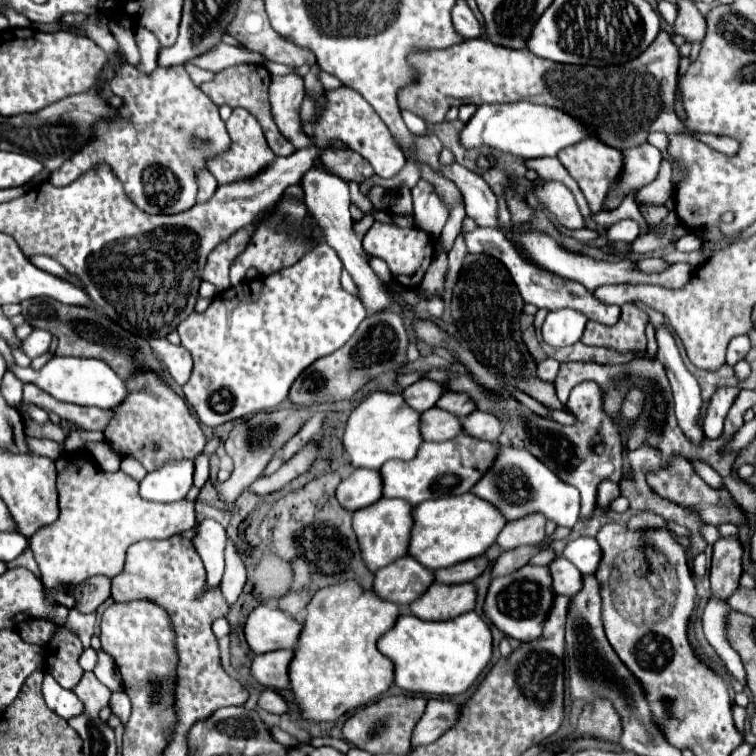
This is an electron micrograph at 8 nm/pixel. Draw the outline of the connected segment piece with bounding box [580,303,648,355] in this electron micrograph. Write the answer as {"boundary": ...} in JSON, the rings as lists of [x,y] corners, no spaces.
{"boundary":[[[636,303],[622,305],[622,317],[616,325],[606,327],[588,321],[580,341],[592,347],[608,347],[618,353],[642,353],[646,349],[648,315]]]}

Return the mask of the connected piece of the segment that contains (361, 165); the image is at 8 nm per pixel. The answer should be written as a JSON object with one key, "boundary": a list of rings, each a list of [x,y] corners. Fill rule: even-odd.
{"boundary":[[[328,149],[322,153],[322,163],[326,173],[334,173],[336,177],[344,179],[344,181],[354,181],[358,185],[362,185],[366,179],[370,179],[374,175],[372,165],[356,151],[352,149]]]}

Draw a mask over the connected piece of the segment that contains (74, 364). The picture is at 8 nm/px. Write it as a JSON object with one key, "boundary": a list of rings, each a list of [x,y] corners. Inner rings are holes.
{"boundary":[[[54,357],[50,363],[46,363],[42,369],[35,371],[31,367],[7,366],[18,379],[23,383],[31,382],[50,393],[54,399],[64,401],[64,403],[74,403],[80,406],[92,407],[118,407],[128,391],[126,391],[126,381],[120,379],[112,367],[108,367],[100,359],[80,359],[80,357]],[[56,377],[58,377],[58,389],[56,389]]]}

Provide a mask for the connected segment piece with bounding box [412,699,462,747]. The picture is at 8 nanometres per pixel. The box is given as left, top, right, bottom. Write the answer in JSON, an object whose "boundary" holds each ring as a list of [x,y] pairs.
{"boundary":[[[430,699],[422,719],[418,721],[418,725],[414,729],[412,745],[420,747],[420,745],[434,743],[448,727],[454,727],[456,719],[460,717],[460,711],[462,711],[462,707],[452,701]]]}

